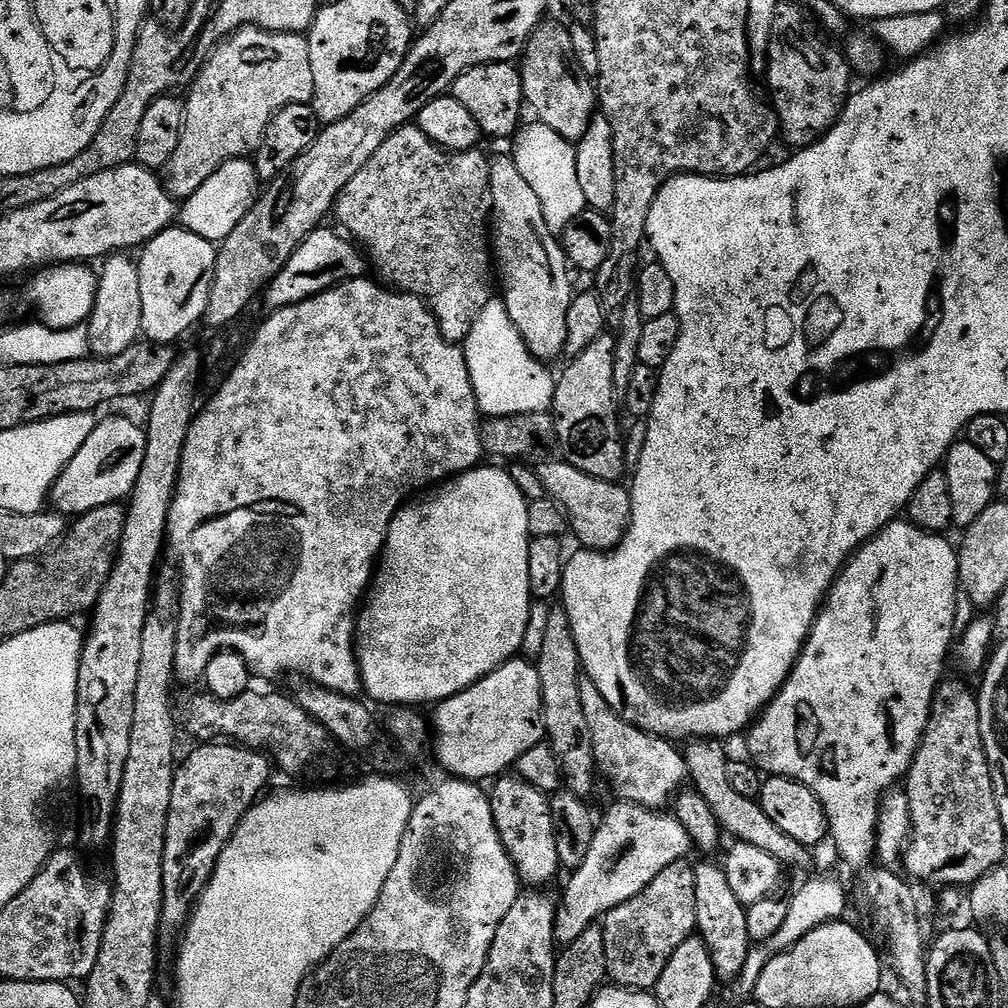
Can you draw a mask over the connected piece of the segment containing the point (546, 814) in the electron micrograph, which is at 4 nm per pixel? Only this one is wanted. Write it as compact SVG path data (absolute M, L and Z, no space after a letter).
M504 774L491 785L490 799L494 826L510 854L521 885L540 890L562 872L558 846L554 842L554 822L550 818L549 797L515 774Z

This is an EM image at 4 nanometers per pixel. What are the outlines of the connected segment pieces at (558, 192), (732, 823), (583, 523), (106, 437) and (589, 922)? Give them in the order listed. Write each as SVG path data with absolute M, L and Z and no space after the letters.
M539 122L531 123L525 123L514 137L514 159L522 178L526 178L534 194L538 194L546 222L554 230L563 230L570 221L578 218L578 214L586 211L582 189L578 183L576 149L573 141L562 138L562 134L554 134L550 126Z
M693 738L683 745L682 753L689 781L693 789L702 794L709 803L721 831L727 835L729 832L733 836L733 841L758 846L758 850L766 850L766 854L770 854L770 858L774 858L785 869L810 867L813 853L798 842L794 842L794 838L786 838L786 834L782 834L782 830L778 830L778 826L774 826L774 822L766 818L756 800L744 798L730 786L726 771L730 753L720 744L723 743L716 738Z
M563 458L545 462L535 469L542 486L547 492L547 499L558 502L568 515L571 531L581 540L585 549L594 552L610 552L619 546L628 532L632 513L632 494L623 483L599 480L582 470L578 470Z
M124 416L101 419L90 438L86 438L82 450L70 458L54 482L51 507L65 518L79 518L98 506L127 501L134 490L134 482L138 482L142 458L146 458L146 434L141 425Z
M612 803L616 804L610 805L597 823L590 854L569 875L572 877L564 888L564 897L559 897L552 925L552 939L557 945L574 942L582 930L603 921L614 906L622 906L622 902L630 902L630 898L642 894L666 866L685 859L687 852L693 851L690 834L686 834L675 815L637 804Z

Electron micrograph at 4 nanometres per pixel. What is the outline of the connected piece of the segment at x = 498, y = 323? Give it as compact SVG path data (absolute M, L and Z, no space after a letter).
M493 298L488 301L487 306L482 310L482 314L478 314L478 318L472 323L468 339L463 341L462 347L474 386L476 405L480 407L480 411L485 417L548 412L551 409L557 377L551 376L544 369L547 367L529 352L520 336L520 331L516 329L514 322L510 322L510 314L506 310L503 299Z

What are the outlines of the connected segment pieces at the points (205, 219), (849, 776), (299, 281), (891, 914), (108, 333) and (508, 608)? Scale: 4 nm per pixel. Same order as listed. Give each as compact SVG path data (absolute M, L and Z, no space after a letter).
M251 159L222 162L202 186L194 194L187 196L178 208L179 227L188 232L198 234L198 238L206 238L213 242L223 242L234 234L234 229L256 204L262 192L262 182L256 173L256 165Z
M897 518L892 523L885 526L881 532L876 533L867 544L863 544L859 550L852 555L852 559L844 565L840 575L836 577L836 581L832 584L832 589L828 591L828 595L820 609L820 612L816 616L816 621L812 624L812 629L808 635L808 641L804 644L803 650L800 652L800 657L796 659L796 665L792 667L792 673L786 678L786 682L781 686L780 691L777 692L767 708L760 713L758 719L747 729L746 737L748 736L748 752L747 755L750 757L751 763L755 764L761 773L767 774L768 776L785 776L791 780L797 780L802 782L810 790L814 790L814 794L818 798L818 802L822 802L822 810L826 810L826 818L828 819L828 834L831 843L836 843L836 848L840 851L840 856L848 864L853 864L854 867L863 869L865 865L875 857L876 849L878 847L878 841L876 839L876 824L880 821L880 805L886 795L886 793L897 787L907 777L908 768L912 765L912 760L916 756L916 751L920 749L920 743L924 737L924 731L928 725L928 720L932 716L932 699L936 693L937 686L940 685L942 677L945 675L944 663L949 663L950 653L954 648L954 632L952 636L952 627L956 624L956 592L958 596L958 589L960 588L960 575L958 574L958 558L956 557L957 549L943 535L935 532L923 532L921 528L916 527L915 524L909 522L904 518Z
M328 227L315 228L288 259L288 264L282 266L282 270L278 270L278 274L269 282L262 296L268 310L294 306L298 302L329 292L339 284L359 280L367 273L364 271L369 271L370 261L367 255L347 235L341 234L335 227Z
M879 866L872 867L863 873L865 876L860 880L860 892L864 895L869 910L880 919L881 926L888 931L888 956L892 959L893 974L900 979L900 984L908 991L909 998L914 1003L923 1005L928 999L928 958L926 940L924 944L924 934L920 930L922 921L918 914L917 889L912 889L913 885L903 875Z
M113 253L98 274L94 310L86 322L89 351L97 359L117 357L142 336L141 276L139 265L129 258L125 253Z
M484 467L471 468L468 472L462 472L450 480L443 481L433 491L437 492L429 500L409 499L404 507L396 511L396 516L390 522L384 550L378 557L371 585L356 617L354 637L356 660L360 663L360 682L366 696L368 692L369 701L377 700L380 704L396 704L392 706L435 705L441 700L466 690L471 684L477 684L482 677L488 676L495 668L501 668L507 660L513 659L519 653L516 651L523 646L524 639L528 636L528 623L532 620L532 607L534 607L530 590L530 550L528 549L529 500L523 496L508 470Z

